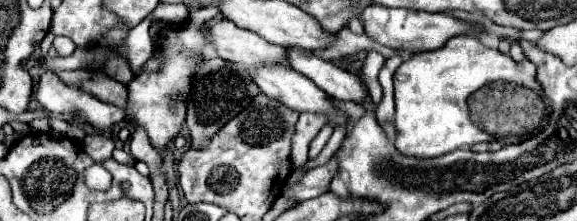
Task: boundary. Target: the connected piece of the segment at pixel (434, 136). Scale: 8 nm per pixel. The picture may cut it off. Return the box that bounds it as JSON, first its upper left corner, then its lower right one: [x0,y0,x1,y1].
[393,34,541,158]

